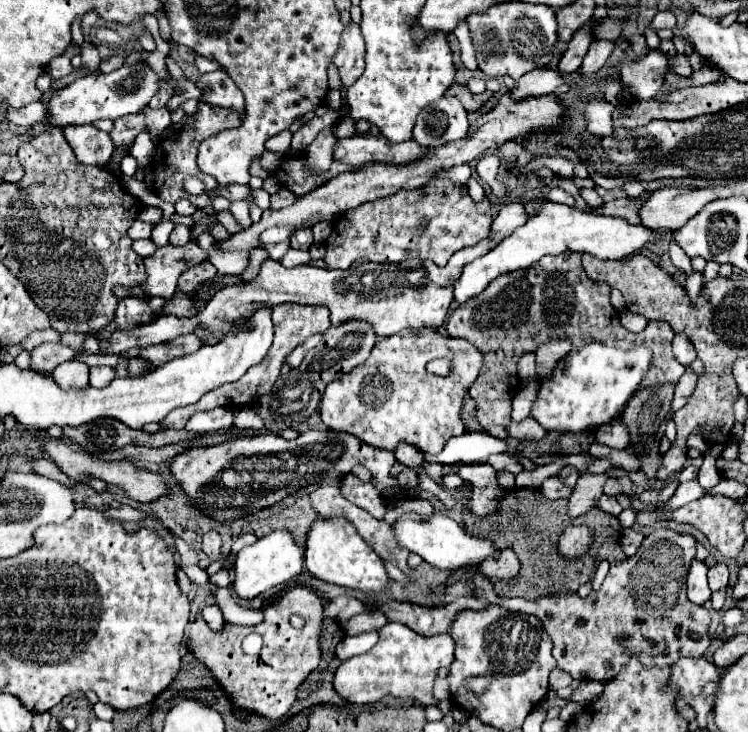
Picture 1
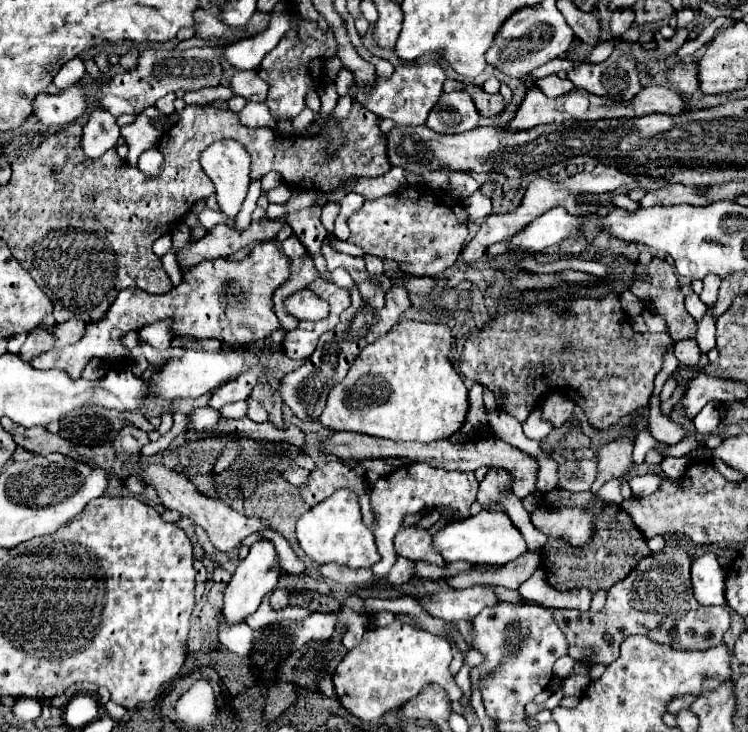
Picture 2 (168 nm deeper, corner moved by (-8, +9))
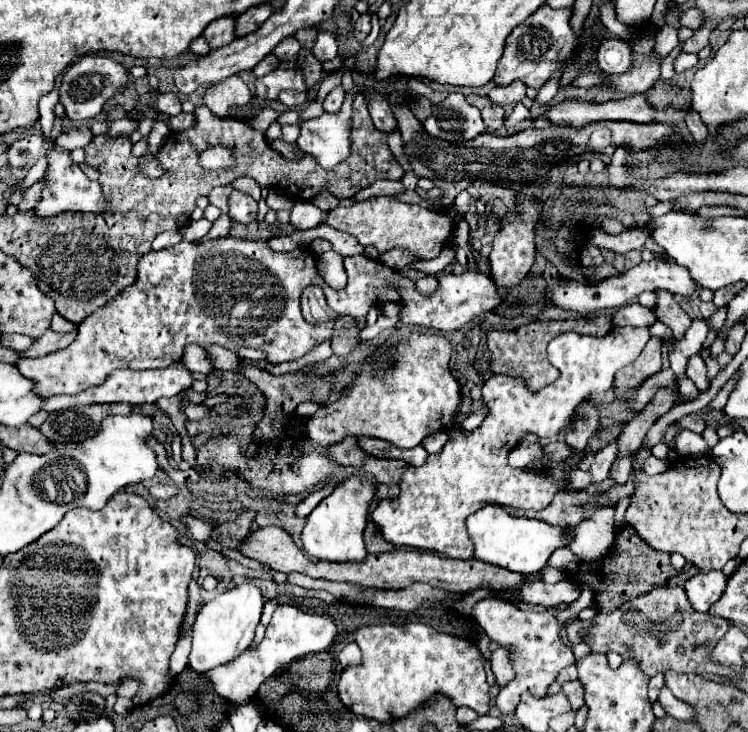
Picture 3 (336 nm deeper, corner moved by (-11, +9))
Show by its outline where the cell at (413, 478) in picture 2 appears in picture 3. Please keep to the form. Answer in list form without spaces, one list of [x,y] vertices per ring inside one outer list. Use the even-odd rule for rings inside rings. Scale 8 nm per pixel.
[[[631,326],[615,328],[611,334],[605,334],[601,338],[581,336],[575,332],[563,332],[563,334],[555,336],[547,346],[547,348],[551,348],[551,364],[557,366],[559,378],[539,392],[531,392],[521,378],[491,376],[481,388],[483,400],[489,406],[489,414],[483,420],[483,424],[477,430],[473,430],[471,436],[465,436],[463,432],[459,432],[457,436],[451,436],[447,440],[447,444],[443,446],[443,450],[439,454],[429,456],[423,466],[419,466],[419,468],[409,466],[403,474],[399,500],[381,502],[379,508],[373,510],[371,518],[379,526],[381,536],[395,546],[413,546],[413,548],[421,548],[421,550],[441,552],[447,558],[473,560],[473,546],[471,546],[473,542],[467,534],[465,520],[467,520],[467,516],[477,512],[481,506],[497,504],[497,506],[511,506],[511,508],[535,510],[535,512],[547,508],[553,502],[553,496],[561,490],[559,482],[551,476],[551,472],[547,468],[543,468],[539,472],[531,472],[527,468],[509,466],[509,462],[507,462],[509,452],[513,448],[517,448],[519,442],[527,434],[537,434],[539,438],[551,438],[551,436],[561,434],[567,428],[567,424],[571,422],[571,412],[575,412],[575,408],[583,402],[583,398],[591,396],[591,394],[599,394],[599,396],[605,394],[613,384],[615,372],[621,370],[623,366],[631,364],[641,354],[641,350],[649,338],[651,338],[649,328],[631,328]]]

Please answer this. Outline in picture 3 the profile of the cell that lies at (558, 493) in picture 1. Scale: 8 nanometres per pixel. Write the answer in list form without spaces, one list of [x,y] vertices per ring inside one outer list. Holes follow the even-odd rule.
[[[609,442],[603,450],[599,450],[599,452],[595,454],[595,460],[593,460],[593,464],[591,464],[591,474],[595,476],[595,480],[603,482],[603,480],[607,478],[609,468],[611,468],[611,464],[613,464],[613,460],[615,460],[617,456],[619,456],[619,452],[617,452],[617,442]]]

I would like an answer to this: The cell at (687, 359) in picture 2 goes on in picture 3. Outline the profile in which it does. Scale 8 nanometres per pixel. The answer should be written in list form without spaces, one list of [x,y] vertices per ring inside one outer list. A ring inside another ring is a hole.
[[[701,354],[691,356],[689,364],[687,364],[687,376],[693,380],[693,384],[697,386],[699,392],[705,392],[709,388],[709,378],[707,378],[707,368],[705,362],[701,358]]]

